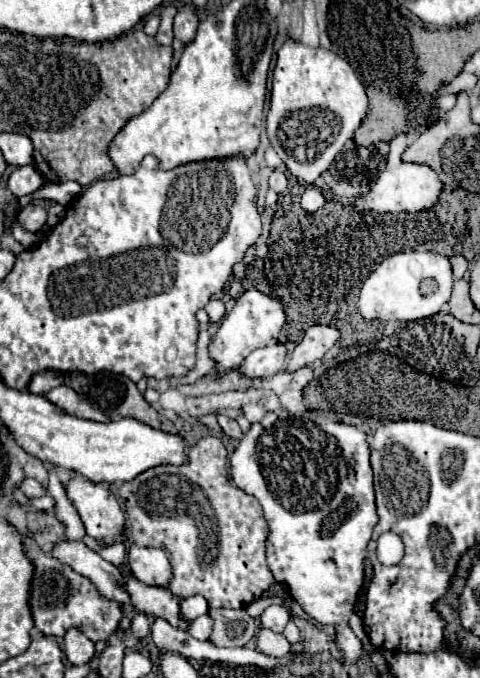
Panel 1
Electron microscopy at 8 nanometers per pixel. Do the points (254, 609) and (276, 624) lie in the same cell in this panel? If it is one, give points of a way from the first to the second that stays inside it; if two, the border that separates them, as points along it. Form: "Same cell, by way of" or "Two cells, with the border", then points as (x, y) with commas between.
Two cells, with the border (257, 620), (258, 617), (263, 613), (263, 610), (267, 608), (267, 606), (271, 606), (271, 604), (285, 606)

